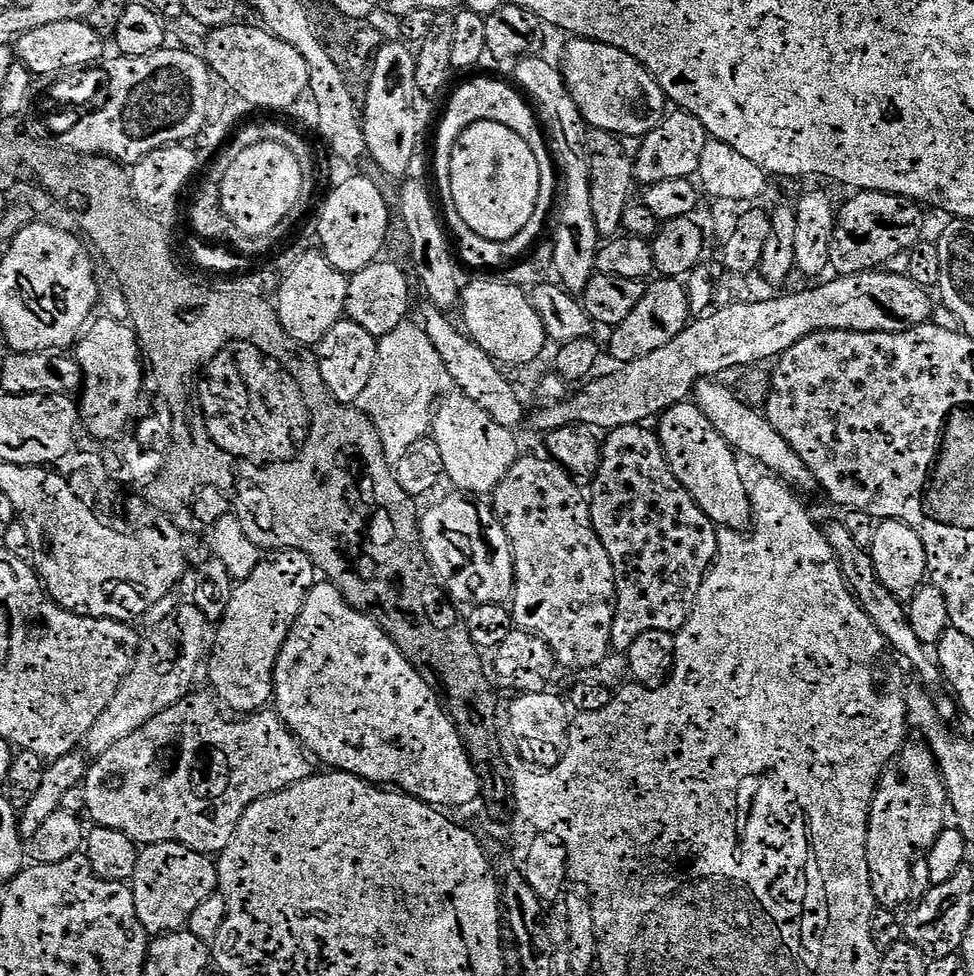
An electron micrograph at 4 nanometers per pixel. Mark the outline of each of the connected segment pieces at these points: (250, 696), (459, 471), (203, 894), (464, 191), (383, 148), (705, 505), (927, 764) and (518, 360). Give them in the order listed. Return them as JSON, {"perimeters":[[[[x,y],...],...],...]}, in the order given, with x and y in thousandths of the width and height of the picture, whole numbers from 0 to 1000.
{"perimeters":[[[[296,561],[296,570],[286,570],[283,565],[272,569],[260,587],[239,601],[235,620],[232,621],[229,634],[225,636],[222,643],[226,643],[222,648],[222,661],[219,664],[217,661],[216,671],[211,676],[214,697],[218,700],[219,705],[217,708],[231,722],[234,720],[242,728],[239,731],[254,732],[276,724],[277,718],[280,716],[279,692],[287,664],[294,658],[296,647],[300,644],[300,639],[310,625],[312,614],[316,612],[316,607],[320,603],[320,599],[325,597],[325,594],[326,585],[316,569],[302,561]]],[[[475,404],[457,405],[446,419],[441,447],[453,462],[459,495],[464,495],[463,499],[473,504],[508,505],[535,466],[536,460],[530,456],[530,446],[527,440],[511,436],[511,432],[507,432],[507,428],[503,428],[503,424],[499,424],[491,412]]],[[[153,865],[143,870],[133,909],[140,939],[153,957],[183,955],[204,926],[223,913],[222,886],[210,874],[186,865]]],[[[484,124],[471,132],[468,149],[460,164],[460,193],[464,196],[464,209],[468,212],[471,228],[487,236],[501,246],[528,244],[544,226],[553,199],[553,168],[548,154],[528,133],[511,125]]],[[[395,42],[384,54],[384,60],[380,66],[380,77],[377,79],[378,95],[372,98],[372,126],[374,128],[374,151],[377,159],[382,159],[382,168],[392,173],[395,181],[405,182],[407,186],[412,185],[424,160],[432,155],[431,150],[435,137],[445,128],[448,121],[445,103],[436,100],[433,92],[429,89],[428,66],[426,52],[414,42]]],[[[703,412],[686,419],[677,427],[676,433],[682,468],[713,514],[740,542],[767,546],[774,537],[770,500],[767,495],[764,497],[757,464],[743,452],[741,445],[737,445],[729,428],[725,428],[723,421],[716,418],[714,413]]],[[[929,761],[915,786],[908,788],[896,818],[889,879],[892,880],[893,904],[910,904],[910,908],[897,912],[900,927],[910,922],[916,910],[938,910],[936,884],[940,881],[940,873],[952,874],[961,856],[971,846],[971,816],[966,810],[969,799],[965,795],[965,785],[952,761],[944,761]]],[[[485,287],[473,296],[472,319],[476,324],[475,335],[479,343],[488,352],[496,359],[507,371],[514,374],[521,373],[542,373],[554,365],[554,356],[561,352],[559,335],[548,318],[543,300],[537,294],[526,292],[518,287]]]]}

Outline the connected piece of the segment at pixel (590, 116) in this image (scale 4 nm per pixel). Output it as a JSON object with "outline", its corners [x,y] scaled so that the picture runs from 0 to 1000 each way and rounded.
{"outline":[[[599,39],[582,43],[577,65],[579,83],[605,132],[626,135],[638,141],[660,141],[669,135],[684,108],[678,85],[652,59],[628,45]]]}

